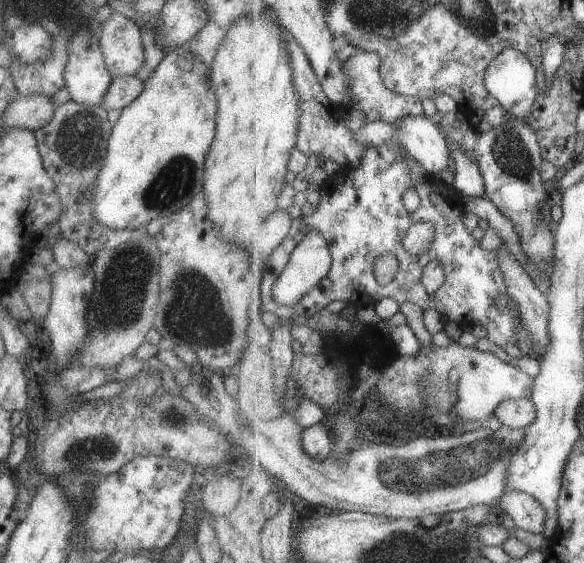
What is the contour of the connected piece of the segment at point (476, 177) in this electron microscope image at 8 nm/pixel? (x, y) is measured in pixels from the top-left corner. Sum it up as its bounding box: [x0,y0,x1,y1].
[448,138,487,198]

